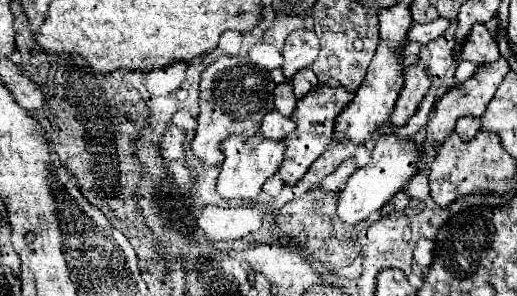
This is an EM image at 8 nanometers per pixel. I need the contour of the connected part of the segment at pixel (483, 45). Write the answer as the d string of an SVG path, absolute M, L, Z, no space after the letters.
M475 23L465 39L465 43L461 45L461 59L465 61L473 61L473 63L493 63L499 59L499 49L497 49L497 41L493 39L493 35L487 31L487 27L483 23Z

